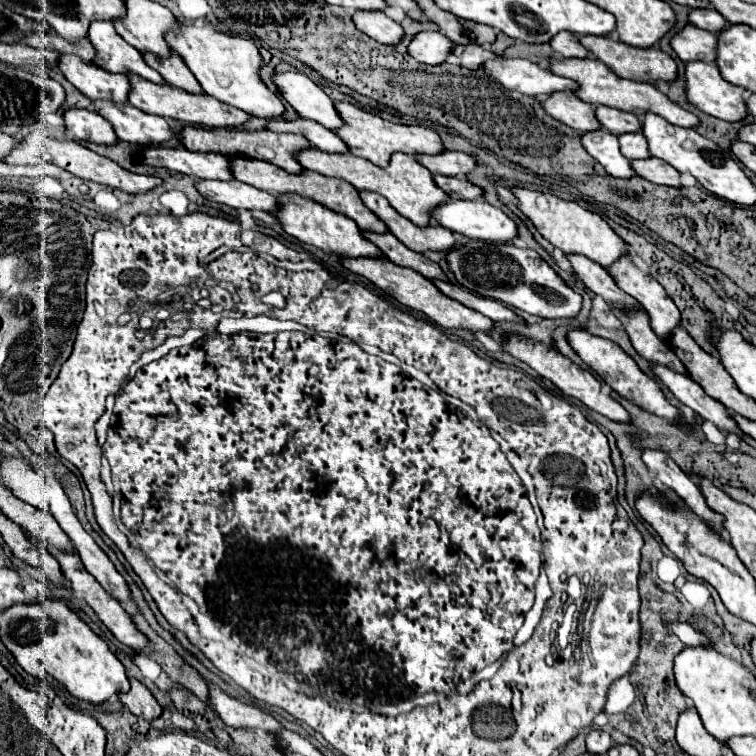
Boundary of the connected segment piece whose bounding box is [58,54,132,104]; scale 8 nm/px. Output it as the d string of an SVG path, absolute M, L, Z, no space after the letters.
M70 54L60 56L58 66L66 76L66 80L72 82L92 102L110 100L116 104L124 104L128 100L128 90L132 88L126 74L104 72L104 68L96 68L94 64L84 64L78 56Z

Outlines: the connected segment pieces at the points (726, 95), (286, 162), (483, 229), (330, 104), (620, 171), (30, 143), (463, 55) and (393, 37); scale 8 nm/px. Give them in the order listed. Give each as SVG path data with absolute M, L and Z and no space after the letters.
M688 62L684 72L684 92L686 100L702 110L704 114L710 114L720 120L736 122L742 120L746 112L746 90L734 84L728 84L716 64L708 62Z
M186 126L182 130L182 144L188 150L196 150L196 152L214 152L214 154L224 154L224 156L232 154L232 156L248 156L248 158L256 158L256 160L266 160L290 174L300 174L304 170L300 166L300 162L296 160L296 156L304 148L312 148L312 144L308 144L308 140L304 140L304 136L294 136L294 134L276 134L270 130L244 132L244 130L236 130L236 128L206 130L206 128L196 128L196 126Z
M448 200L432 216L440 226L472 240L506 244L518 238L516 222L484 200Z
M284 72L284 74L276 74L274 80L284 100L302 118L310 118L328 130L336 130L344 126L340 114L336 112L334 100L318 84L314 84L306 74Z
M600 128L596 132L584 132L584 134L580 134L580 142L584 144L584 150L594 160L598 160L610 176L616 176L616 178L632 178L634 176L630 160L626 160L620 154L618 138L614 134L604 132Z
M32 132L28 138L24 138L20 142L20 146L16 150L12 150L12 154L6 158L8 164L40 164L40 162L50 162L50 164L56 164L64 170L68 170L70 174L78 176L78 178L84 178L84 180L92 180L92 182L98 182L98 184L104 184L104 186L110 186L114 190L122 190L126 194L142 194L142 192L148 192L156 186L162 184L162 178L158 176L146 176L146 174L136 174L136 172L130 172L122 166L118 166L114 160L110 158L104 158L96 152L92 152L90 148L86 148L84 144L80 142L58 142L58 140L52 140L48 138L46 134L42 132Z
M456 46L454 50L452 50L452 54L460 60L460 64L462 66L466 66L466 68L480 68L486 60L492 60L492 58L496 58L496 54L492 54L490 50L486 50L486 48L482 48L482 46Z
M354 12L356 28L380 44L398 44L402 40L402 26L390 20L384 12Z

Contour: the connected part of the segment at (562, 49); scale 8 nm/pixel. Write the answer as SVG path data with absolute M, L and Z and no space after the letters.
M558 32L552 42L548 42L552 50L566 58L584 58L588 56L588 50L578 42L578 38L572 32Z

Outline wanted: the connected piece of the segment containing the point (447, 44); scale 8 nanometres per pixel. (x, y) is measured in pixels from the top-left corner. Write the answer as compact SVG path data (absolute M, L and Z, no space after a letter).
M418 32L408 44L408 54L422 64L434 66L444 62L452 48L454 44L440 32Z

